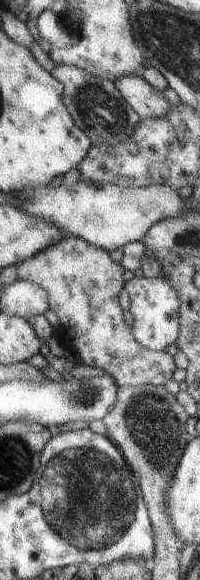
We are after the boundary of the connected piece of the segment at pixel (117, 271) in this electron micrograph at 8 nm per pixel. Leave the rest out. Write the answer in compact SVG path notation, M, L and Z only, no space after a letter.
M67 235L57 245L50 245L38 254L23 260L16 267L19 279L32 281L48 293L50 309L59 317L60 325L65 330L63 332L67 338L65 345L80 355L83 365L100 368L103 372L112 375L120 386L164 386L173 379L176 370L173 357L165 351L155 351L139 345L133 337L132 330L125 324L119 304L119 294L125 282L124 269L120 264L113 262L109 252L95 247L84 239Z

